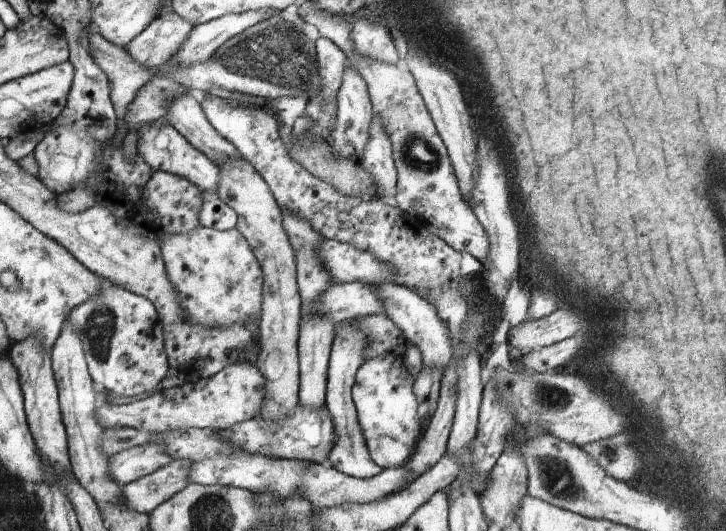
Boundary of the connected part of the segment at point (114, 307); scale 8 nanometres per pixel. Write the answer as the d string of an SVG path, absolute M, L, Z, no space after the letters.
M102 276L100 280L100 293L70 311L67 318L67 322L71 323L80 336L91 380L97 388L110 390L126 398L152 392L169 373L169 356L165 350L165 335L157 316L157 310L148 298L133 294Z

